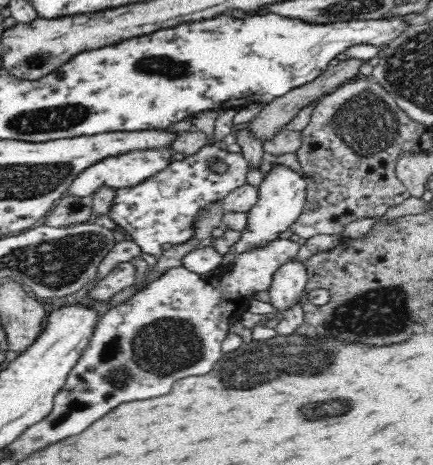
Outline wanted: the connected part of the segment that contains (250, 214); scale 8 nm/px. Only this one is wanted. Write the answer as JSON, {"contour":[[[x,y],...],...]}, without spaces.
{"contour":[[[274,163],[271,171],[266,173],[258,185],[258,192],[256,204],[245,214],[246,228],[240,232],[240,240],[230,246],[230,254],[242,254],[252,247],[264,246],[267,242],[278,239],[281,232],[288,230],[302,214],[307,199],[307,180],[300,172],[296,173],[284,164]]]}

